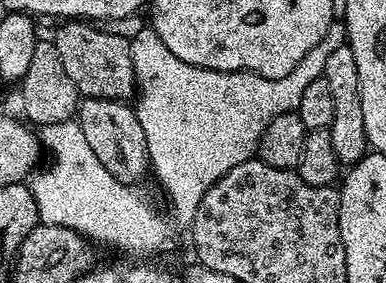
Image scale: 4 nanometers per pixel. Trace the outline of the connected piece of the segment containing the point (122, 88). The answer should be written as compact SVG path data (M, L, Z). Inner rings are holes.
M68 19L61 25L64 26L54 34L56 50L81 98L128 101L137 92L131 40L120 33L111 33L108 30L111 28L97 27L84 19Z

